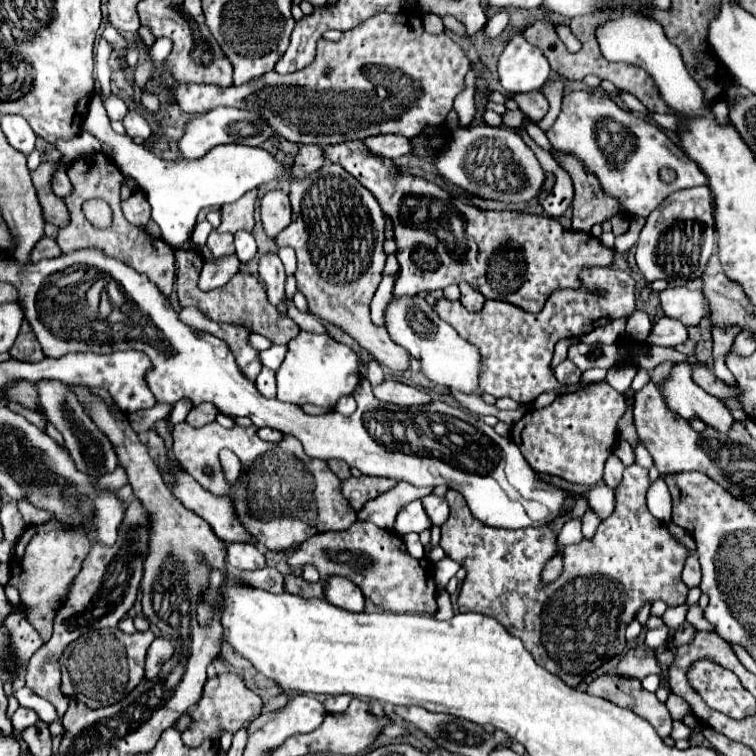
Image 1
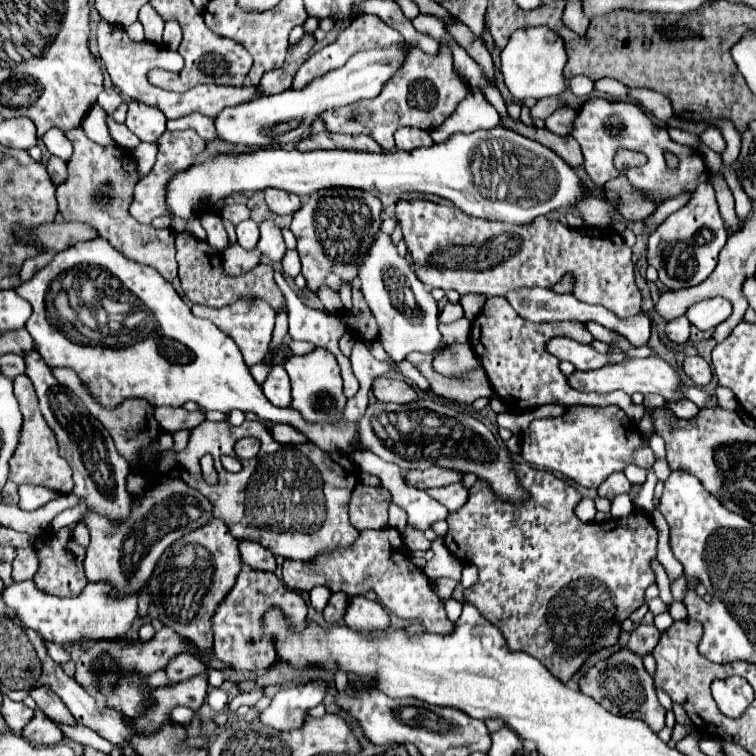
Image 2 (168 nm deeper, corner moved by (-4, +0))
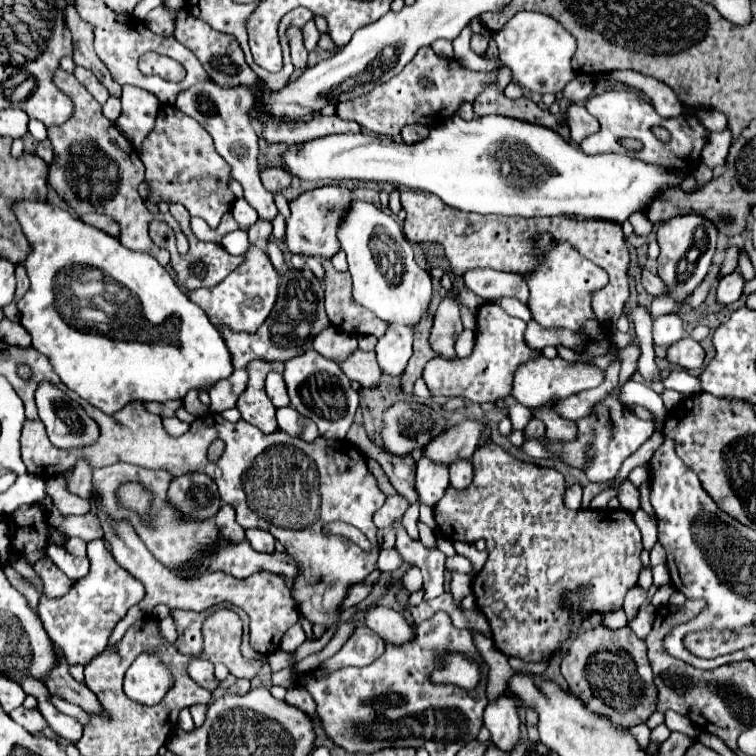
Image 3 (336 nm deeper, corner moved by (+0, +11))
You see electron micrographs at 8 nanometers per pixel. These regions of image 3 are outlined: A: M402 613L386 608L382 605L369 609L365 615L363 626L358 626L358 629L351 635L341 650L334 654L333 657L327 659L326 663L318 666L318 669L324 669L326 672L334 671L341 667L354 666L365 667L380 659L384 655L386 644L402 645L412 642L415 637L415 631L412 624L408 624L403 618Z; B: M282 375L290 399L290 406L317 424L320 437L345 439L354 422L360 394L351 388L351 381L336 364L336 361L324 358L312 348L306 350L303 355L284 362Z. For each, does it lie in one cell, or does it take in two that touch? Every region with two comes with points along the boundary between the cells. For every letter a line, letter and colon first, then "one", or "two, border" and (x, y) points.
A: two, border (365, 625), (372, 629), (386, 643)
B: one

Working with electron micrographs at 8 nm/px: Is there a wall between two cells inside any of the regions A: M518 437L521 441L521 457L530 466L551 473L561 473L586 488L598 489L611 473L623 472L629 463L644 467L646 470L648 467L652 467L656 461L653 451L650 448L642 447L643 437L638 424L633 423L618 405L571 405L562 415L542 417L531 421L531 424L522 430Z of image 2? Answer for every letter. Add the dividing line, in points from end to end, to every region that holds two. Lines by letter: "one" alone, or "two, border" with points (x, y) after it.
A: one

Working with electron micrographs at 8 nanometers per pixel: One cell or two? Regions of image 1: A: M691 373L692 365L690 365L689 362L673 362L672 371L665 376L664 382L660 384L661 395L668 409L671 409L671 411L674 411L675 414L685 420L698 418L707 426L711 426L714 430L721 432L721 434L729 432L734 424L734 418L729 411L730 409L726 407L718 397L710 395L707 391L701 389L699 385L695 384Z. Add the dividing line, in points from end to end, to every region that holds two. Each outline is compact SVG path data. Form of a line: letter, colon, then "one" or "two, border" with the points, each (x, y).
A: one

